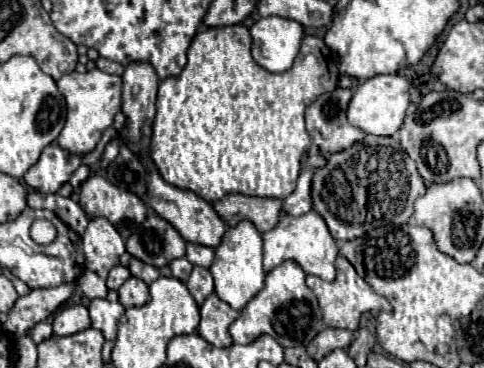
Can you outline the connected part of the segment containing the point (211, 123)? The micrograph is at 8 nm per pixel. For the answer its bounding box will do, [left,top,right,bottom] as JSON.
[151,23,339,203]

